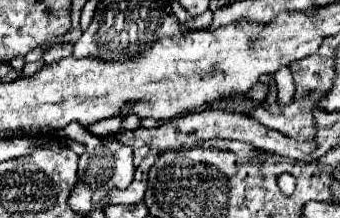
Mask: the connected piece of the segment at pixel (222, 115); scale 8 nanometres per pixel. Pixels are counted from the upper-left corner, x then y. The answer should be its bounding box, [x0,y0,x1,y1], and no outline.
[118,108,312,164]

